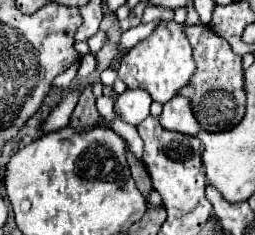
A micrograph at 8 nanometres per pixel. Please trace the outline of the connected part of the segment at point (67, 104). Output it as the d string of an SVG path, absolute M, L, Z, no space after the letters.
M70 88L70 90L64 94L60 106L58 106L58 108L46 118L46 122L44 122L44 130L46 130L46 132L54 132L54 130L58 130L58 128L62 128L62 126L68 124L68 118L70 118L70 114L72 114L76 102L78 102L78 96L80 96L80 92L78 92L76 88Z

